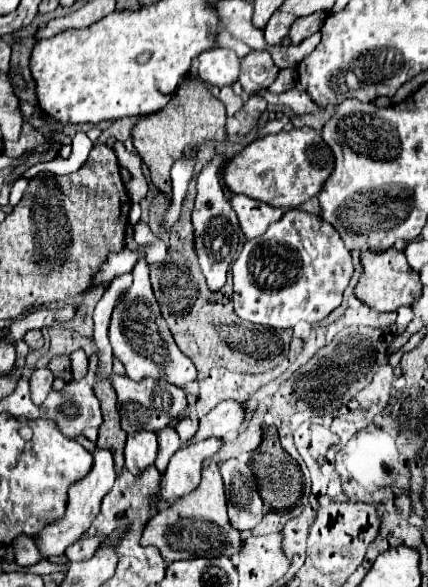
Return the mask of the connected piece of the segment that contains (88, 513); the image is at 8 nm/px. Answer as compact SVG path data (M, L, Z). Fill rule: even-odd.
M94 449L94 467L92 471L76 481L70 491L68 491L68 509L64 519L60 519L58 523L52 523L50 527L46 527L46 531L42 531L42 535L36 537L36 545L42 553L42 557L52 557L52 555L64 555L66 547L70 547L72 543L76 543L76 539L86 531L86 527L90 527L90 523L94 521L94 515L98 515L98 507L102 501L102 495L106 495L106 491L110 491L110 487L114 485L116 479L116 471L114 471L114 459L110 455L110 451L106 449Z

